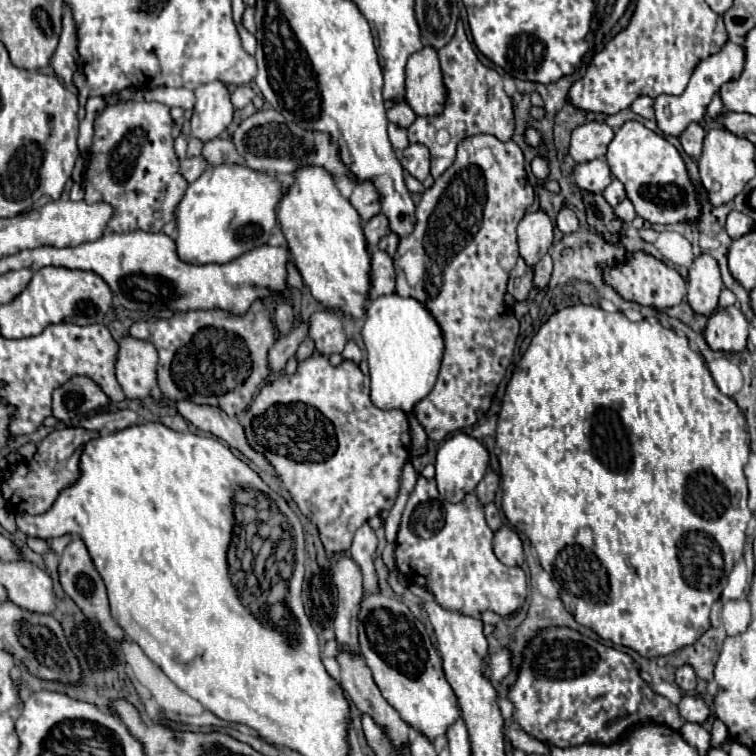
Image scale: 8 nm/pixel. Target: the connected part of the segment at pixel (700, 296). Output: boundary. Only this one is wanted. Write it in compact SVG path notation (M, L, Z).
M709 254L697 256L695 266L689 272L689 280L687 280L687 290L689 290L687 302L691 304L691 308L697 314L711 316L717 308L721 288L723 282L721 282L717 260Z

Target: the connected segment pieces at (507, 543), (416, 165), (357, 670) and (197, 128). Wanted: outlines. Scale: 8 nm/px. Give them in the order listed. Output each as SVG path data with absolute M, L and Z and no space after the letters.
M503 526L495 532L495 556L505 566L521 566L523 564L523 544L517 532Z
M409 144L399 154L399 162L405 172L409 172L421 182L429 176L429 150L423 144Z
M339 644L339 654L337 654L337 664L339 664L339 682L351 702L365 714L373 714L381 726L389 726L389 734L397 738L397 742L409 742L411 728L401 722L401 716L385 698L381 696L369 666L365 664L363 656L357 652L349 652Z
M215 80L195 90L197 102L191 118L191 136L207 142L217 138L233 118L233 104L223 82Z

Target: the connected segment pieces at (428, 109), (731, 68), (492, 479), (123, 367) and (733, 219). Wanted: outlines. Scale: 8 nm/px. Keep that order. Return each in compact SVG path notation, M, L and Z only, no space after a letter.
M429 44L409 56L405 102L417 116L439 114L441 106L445 104L445 86L441 86L437 50Z
M727 40L717 54L711 54L711 56L703 58L695 66L695 70L691 74L691 80L689 80L683 94L679 94L679 96L659 94L655 98L655 120L657 120L659 130L667 136L679 136L691 122L701 122L703 116L707 114L707 106L709 106L711 98L719 92L719 88L725 82L737 80L743 72L743 66L745 66L745 50L743 50L741 44L735 44L731 40Z
M487 472L485 474L485 478L479 482L479 486L477 486L477 498L479 498L479 502L481 504L489 504L489 502L493 502L495 500L495 492L497 492L497 488L499 488L499 476L495 474L495 472Z
M123 338L119 340L117 358L117 382L127 400L143 400L157 386L157 350L143 340Z
M731 210L731 212L729 212L729 216L727 216L727 234L729 234L733 240L737 240L737 238L741 238L743 234L753 232L753 230L755 230L755 222L753 222L749 216L745 216L745 214L737 212L737 210Z

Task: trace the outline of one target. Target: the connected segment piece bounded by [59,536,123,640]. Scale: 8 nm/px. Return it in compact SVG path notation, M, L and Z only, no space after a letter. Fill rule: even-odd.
M77 536L73 538L65 552L61 554L61 562L59 562L59 580L61 580L61 586L63 590L77 602L77 606L83 610L83 614L89 618L89 620L95 620L99 624L101 630L105 630L105 634L109 634L111 638L115 640L123 640L123 632L119 628L119 624L113 620L111 612L109 612L109 600L107 600L107 590L105 590L105 584L103 584L103 578L99 576L99 572L95 570L95 564L87 552L87 546L85 542Z

